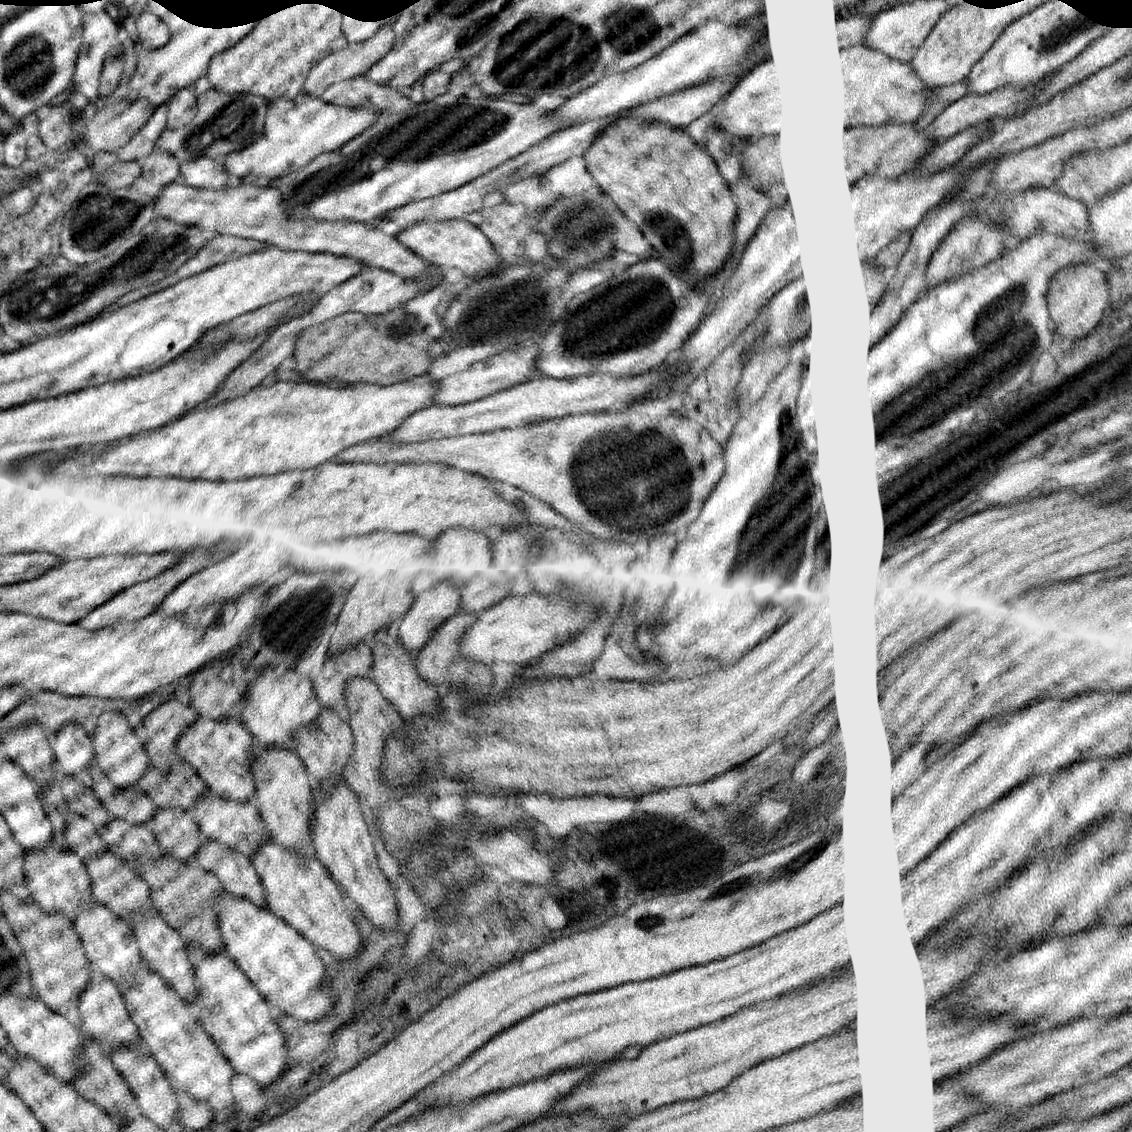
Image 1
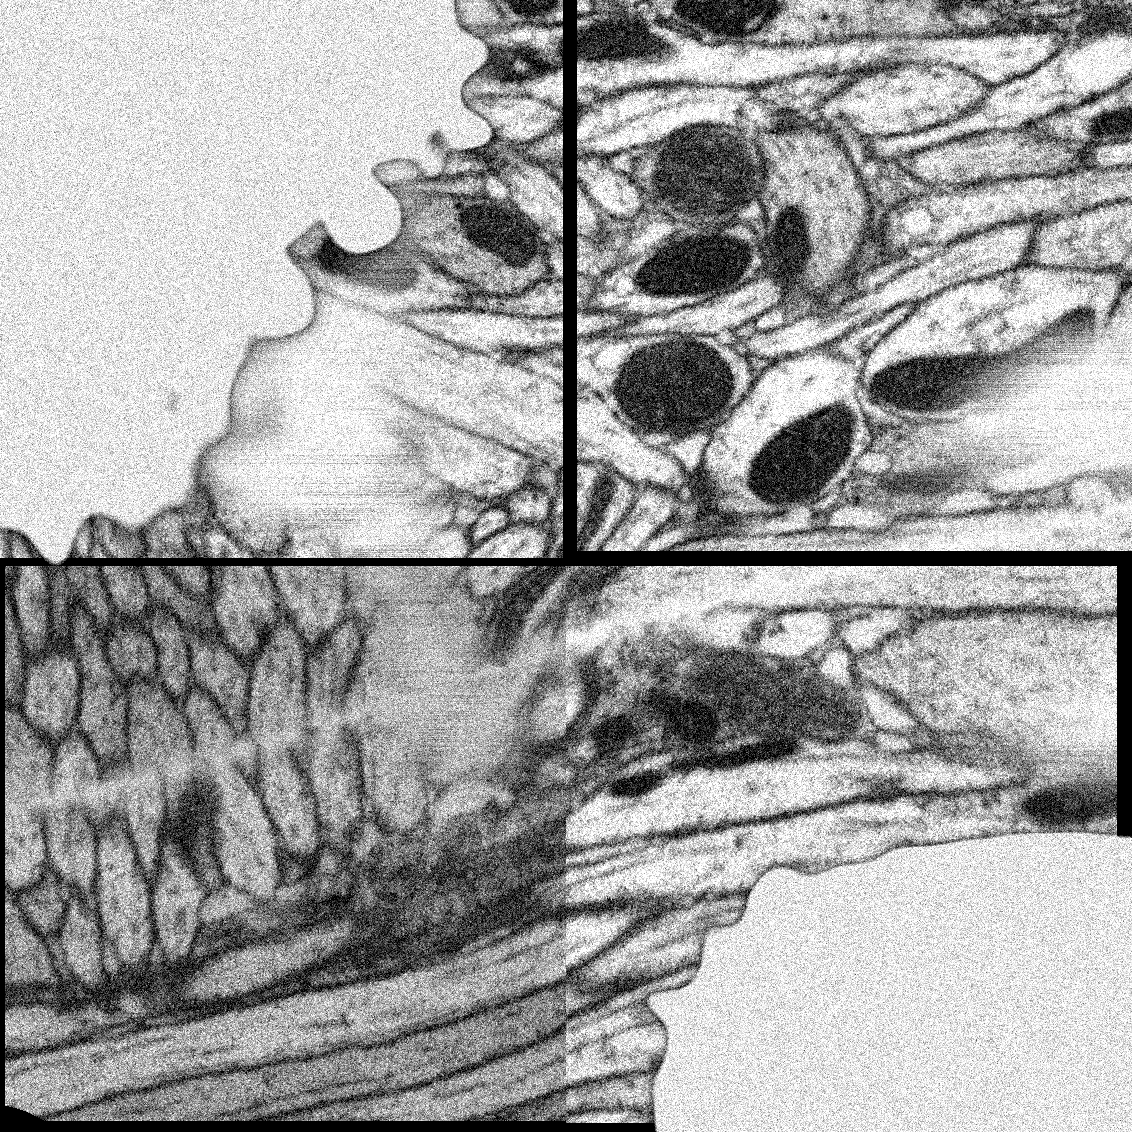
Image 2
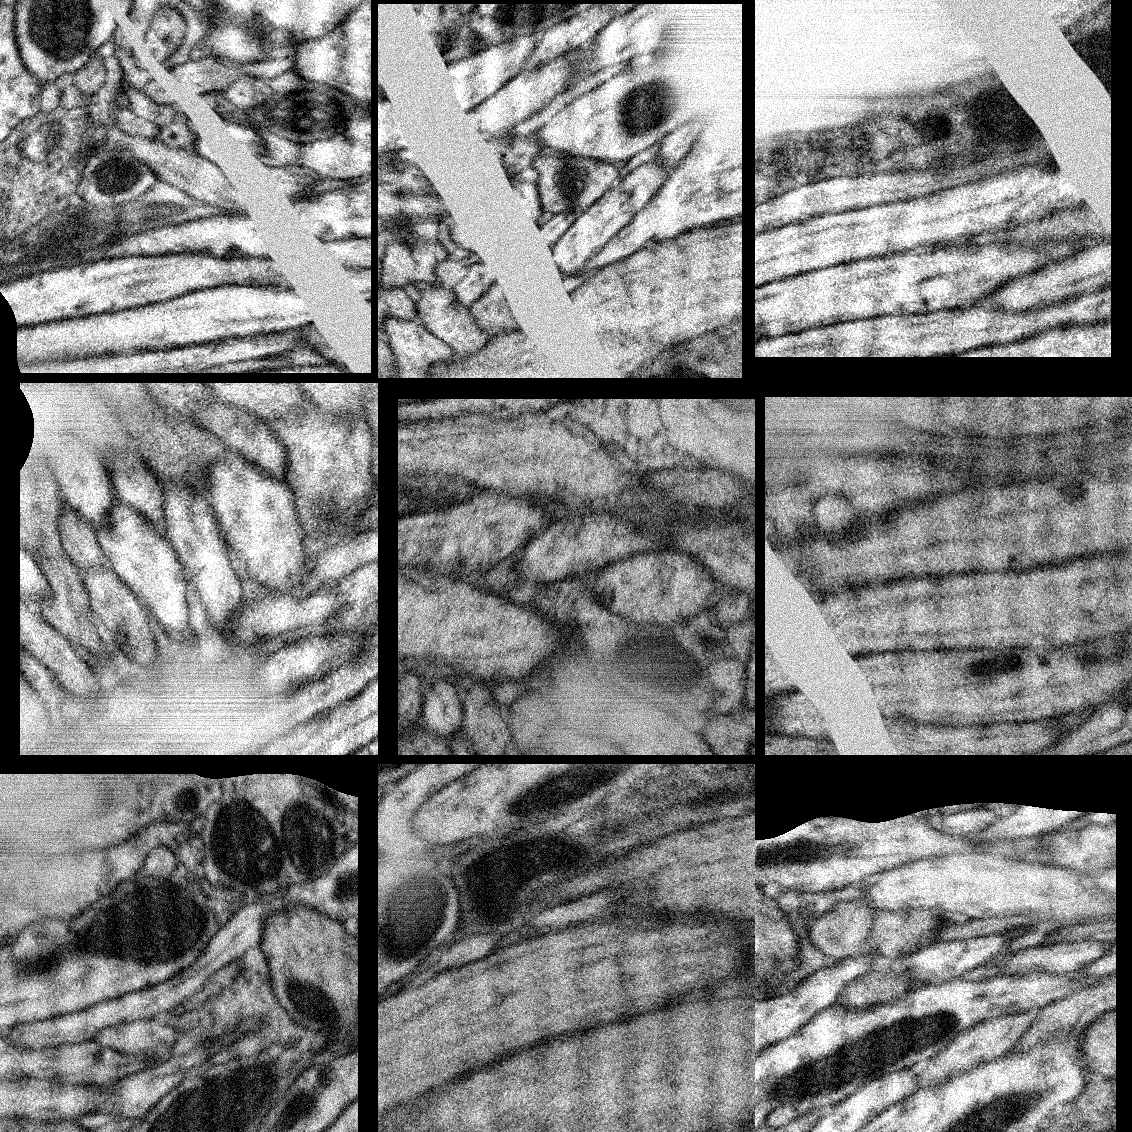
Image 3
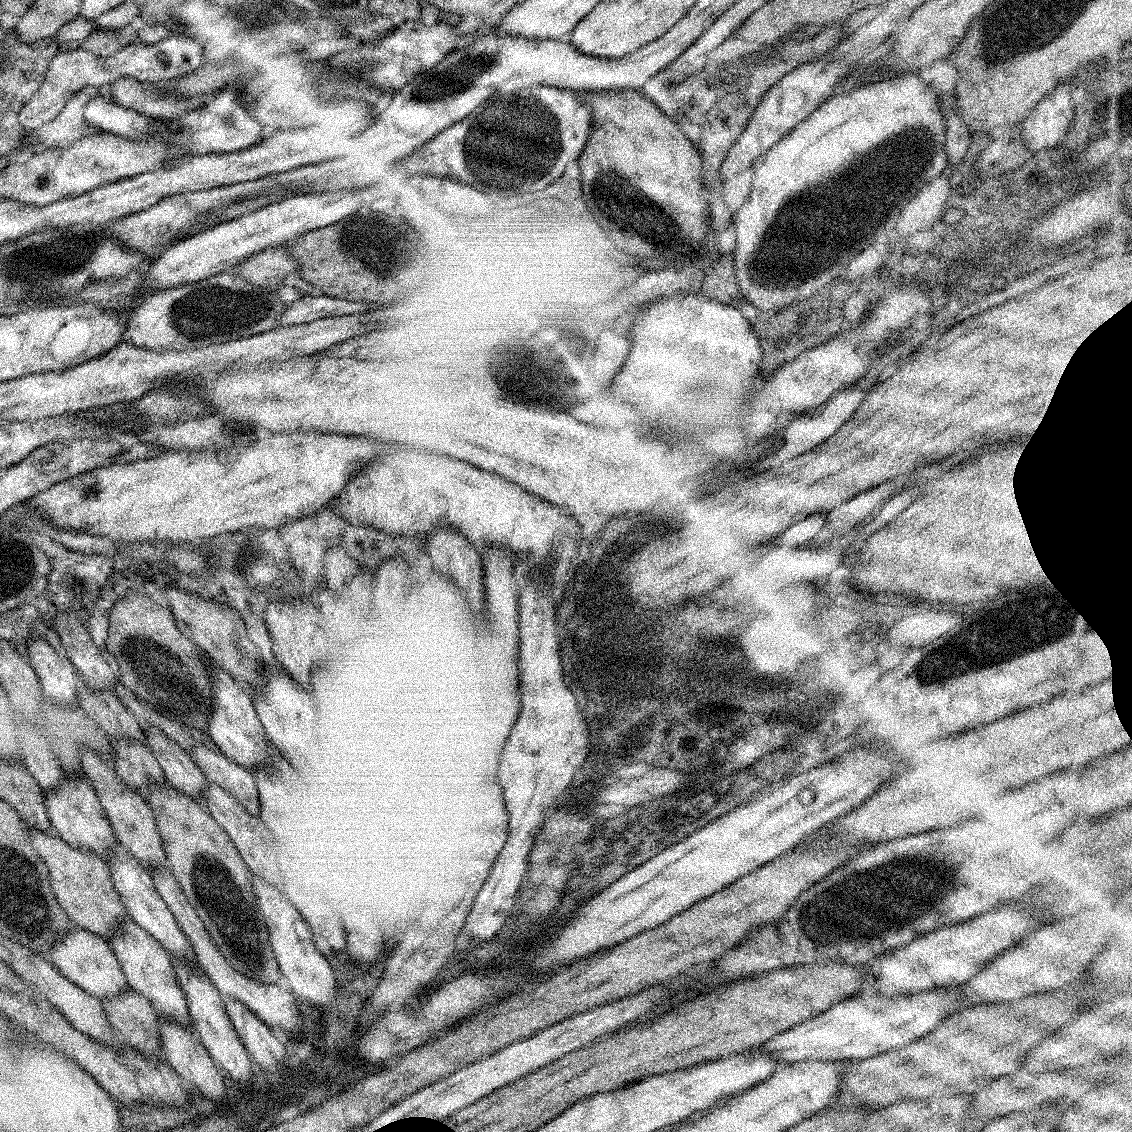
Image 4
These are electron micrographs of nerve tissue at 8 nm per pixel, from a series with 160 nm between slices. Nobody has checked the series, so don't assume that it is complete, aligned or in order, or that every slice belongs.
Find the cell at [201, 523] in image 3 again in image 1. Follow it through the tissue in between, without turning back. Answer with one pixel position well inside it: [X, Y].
[231, 1009]

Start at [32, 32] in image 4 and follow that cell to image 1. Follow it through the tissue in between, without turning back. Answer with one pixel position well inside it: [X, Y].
[111, 130]

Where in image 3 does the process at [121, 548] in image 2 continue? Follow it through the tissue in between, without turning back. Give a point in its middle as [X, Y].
[488, 735]

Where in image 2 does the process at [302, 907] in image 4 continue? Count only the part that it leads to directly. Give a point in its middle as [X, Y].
[288, 796]

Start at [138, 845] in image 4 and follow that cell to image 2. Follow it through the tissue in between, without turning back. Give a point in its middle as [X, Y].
[103, 709]

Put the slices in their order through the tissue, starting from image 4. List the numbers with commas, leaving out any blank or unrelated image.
4, 2, 1, 3

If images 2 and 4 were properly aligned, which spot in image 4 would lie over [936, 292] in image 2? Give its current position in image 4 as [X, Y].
[758, 164]

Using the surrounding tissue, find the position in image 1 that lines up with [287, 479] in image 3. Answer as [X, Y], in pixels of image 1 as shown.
[250, 880]

